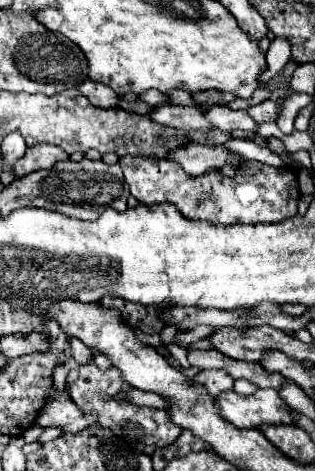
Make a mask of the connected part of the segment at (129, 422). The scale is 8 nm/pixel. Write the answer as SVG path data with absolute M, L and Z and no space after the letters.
M88 361L86 365L78 367L78 379L70 385L70 399L82 409L82 413L96 413L98 415L96 423L100 427L114 431L114 435L118 435L120 439L124 439L126 443L130 443L132 447L136 447L146 455L152 455L158 447L166 447L174 443L174 439L178 439L182 429L172 423L168 409L138 407L126 399L122 401L112 399L112 395L128 393L132 389L126 381L118 381L118 377L120 377L118 369L112 367L108 371L102 371L100 367L96 367L94 361Z

